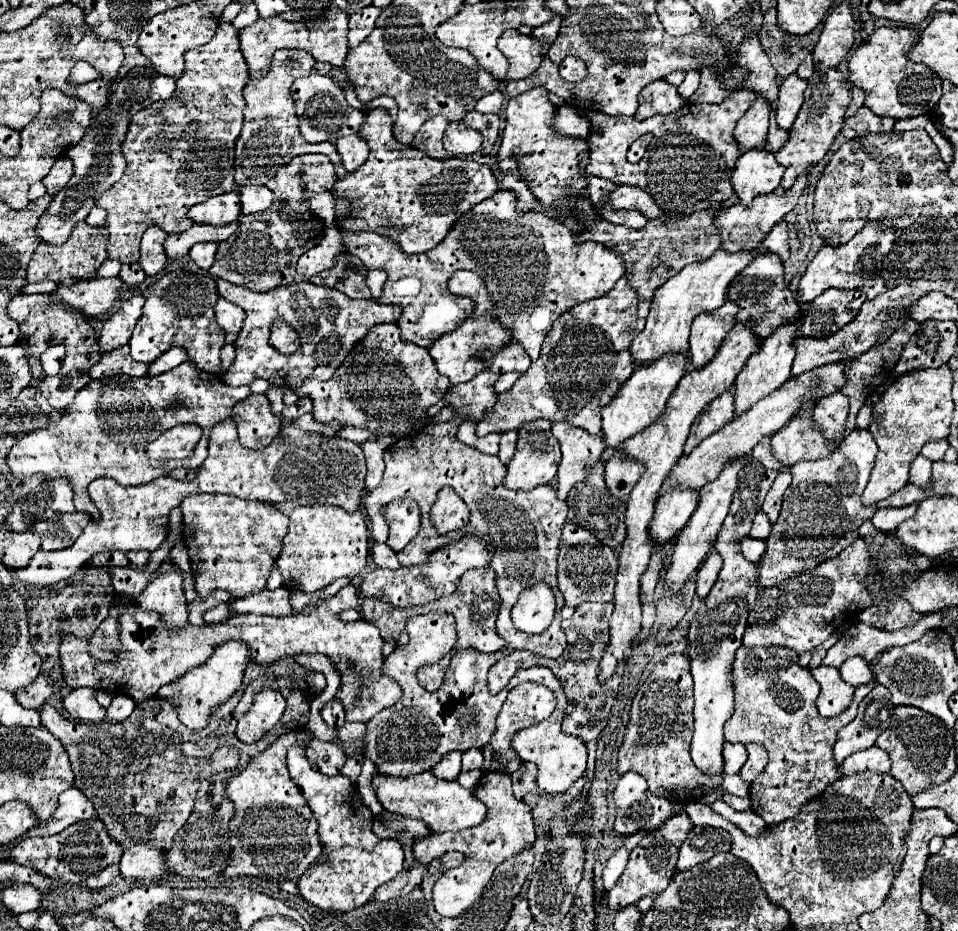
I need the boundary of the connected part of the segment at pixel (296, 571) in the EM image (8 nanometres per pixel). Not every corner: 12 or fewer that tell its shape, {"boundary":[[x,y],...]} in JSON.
{"boundary":[[340,506],[290,518],[276,566],[316,592],[366,566],[368,524]]}

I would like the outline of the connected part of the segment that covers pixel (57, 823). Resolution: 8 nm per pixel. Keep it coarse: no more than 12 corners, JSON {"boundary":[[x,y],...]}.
{"boundary":[[76,786],[60,794],[50,822],[26,836],[52,836],[74,822],[96,818],[94,804]]}

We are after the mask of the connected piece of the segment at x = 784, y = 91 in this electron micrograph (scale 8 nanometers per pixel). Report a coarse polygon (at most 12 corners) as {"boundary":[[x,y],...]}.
{"boundary":[[790,74],[780,84],[776,124],[790,130],[808,82]]}

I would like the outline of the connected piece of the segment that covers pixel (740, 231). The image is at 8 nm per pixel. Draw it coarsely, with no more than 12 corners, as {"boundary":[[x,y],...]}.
{"boundary":[[802,172],[790,190],[774,190],[718,212],[722,248],[756,248],[798,202]]}

